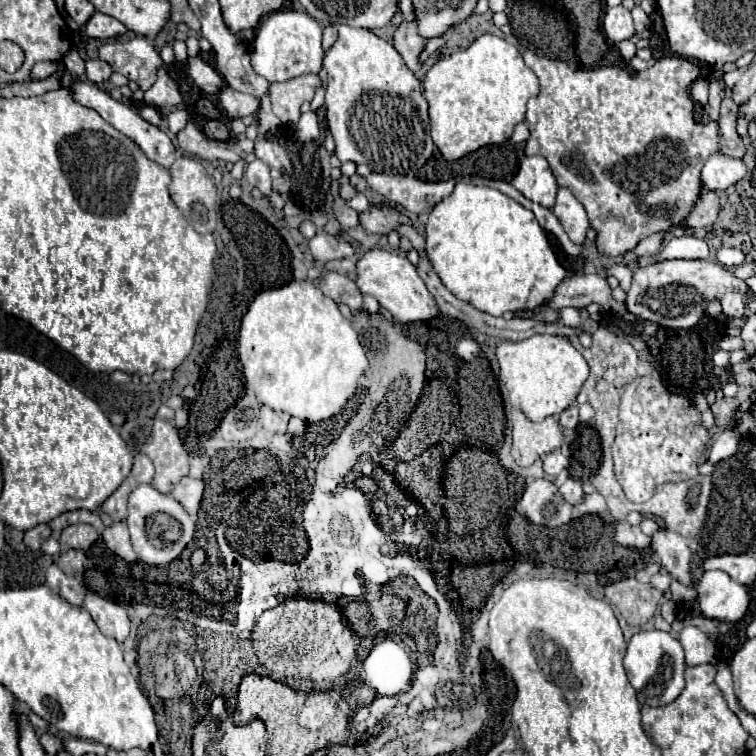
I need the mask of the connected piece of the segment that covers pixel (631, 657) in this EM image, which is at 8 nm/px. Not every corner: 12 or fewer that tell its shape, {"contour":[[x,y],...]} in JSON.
{"contour":[[668,632],[630,638],[638,702],[660,708],[684,690],[684,652]]}

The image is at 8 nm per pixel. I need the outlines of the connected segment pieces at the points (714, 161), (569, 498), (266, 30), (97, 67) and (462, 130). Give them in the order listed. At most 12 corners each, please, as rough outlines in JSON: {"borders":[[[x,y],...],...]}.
{"borders":[[[712,154],[702,168],[710,190],[726,190],[746,174],[742,160]],[[568,478],[558,486],[566,502],[576,504],[582,498],[582,482]],[[304,10],[264,16],[249,51],[270,84],[322,70],[322,28]],[[102,60],[86,62],[86,76],[100,84],[108,80],[112,68]],[[494,34],[424,78],[448,162],[504,144],[538,78]]]}

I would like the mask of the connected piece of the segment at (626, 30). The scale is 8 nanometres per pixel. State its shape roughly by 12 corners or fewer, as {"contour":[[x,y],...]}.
{"contour":[[608,8],[604,34],[616,44],[632,38],[630,10]]}

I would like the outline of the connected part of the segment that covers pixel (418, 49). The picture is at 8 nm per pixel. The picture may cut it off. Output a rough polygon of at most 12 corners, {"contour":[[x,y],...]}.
{"contour":[[416,20],[402,22],[394,32],[394,48],[412,72],[422,68],[428,40],[418,34]]}

